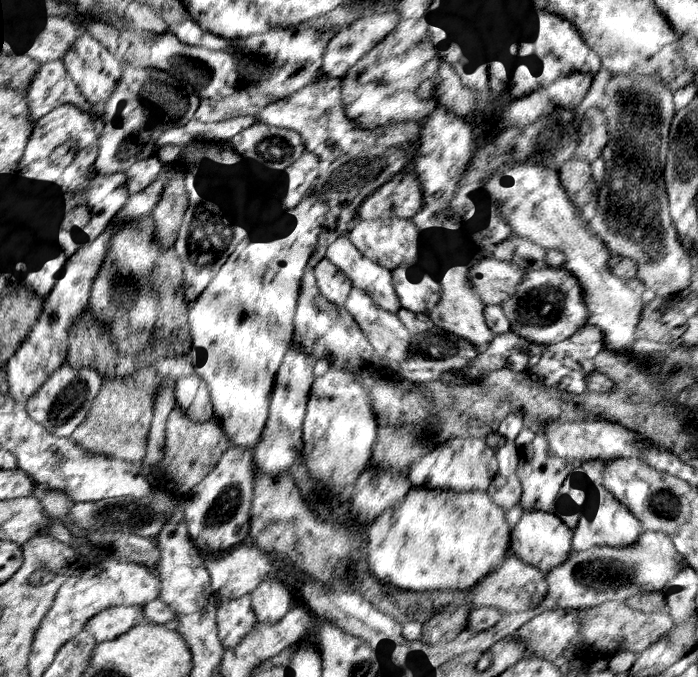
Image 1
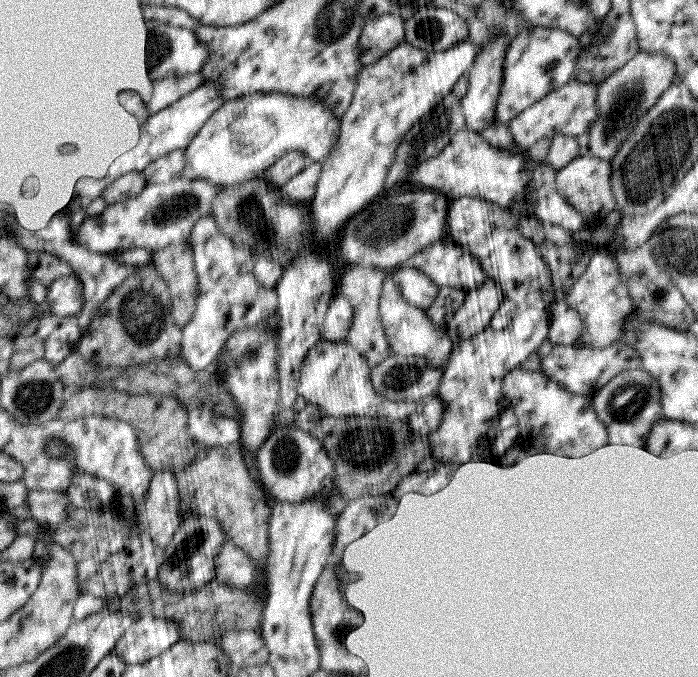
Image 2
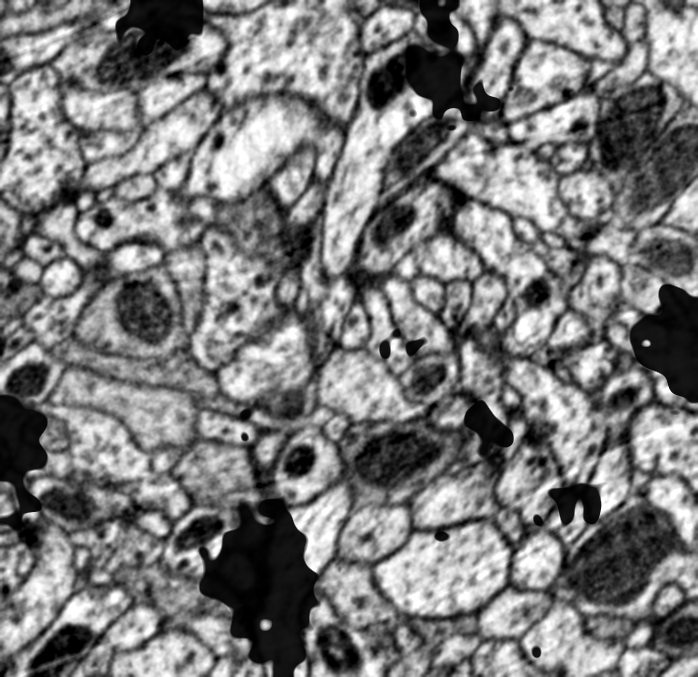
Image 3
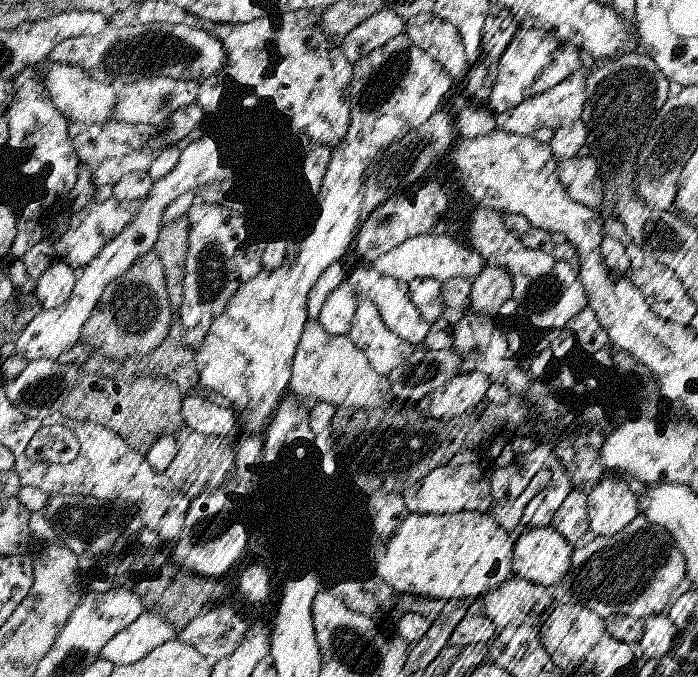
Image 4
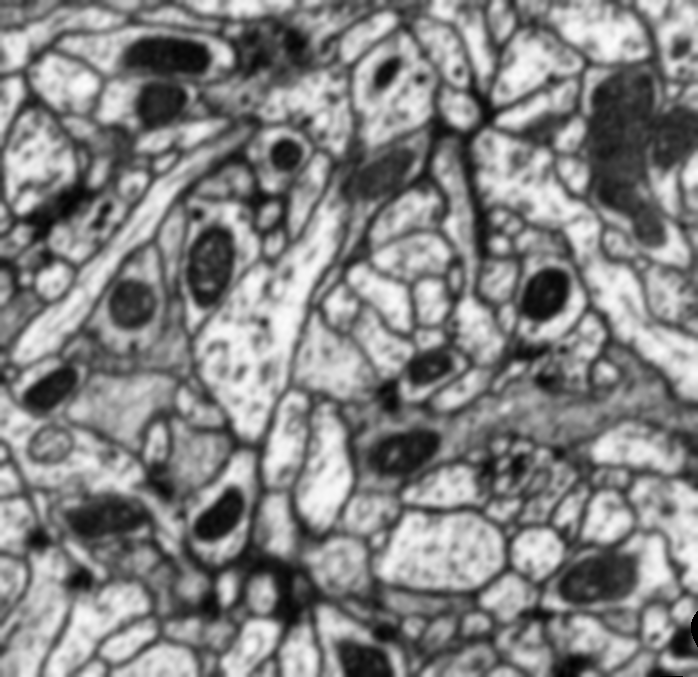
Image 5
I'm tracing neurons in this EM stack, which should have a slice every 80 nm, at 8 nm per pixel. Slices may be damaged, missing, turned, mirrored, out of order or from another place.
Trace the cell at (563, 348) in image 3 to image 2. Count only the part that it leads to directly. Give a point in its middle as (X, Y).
(567, 325)

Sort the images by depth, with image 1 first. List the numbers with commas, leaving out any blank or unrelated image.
1, 5, 4, 3, 2

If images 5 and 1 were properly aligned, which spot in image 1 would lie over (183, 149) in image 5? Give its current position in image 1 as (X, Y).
(186, 144)

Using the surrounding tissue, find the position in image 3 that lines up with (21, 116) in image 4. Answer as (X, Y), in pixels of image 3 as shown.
(24, 118)

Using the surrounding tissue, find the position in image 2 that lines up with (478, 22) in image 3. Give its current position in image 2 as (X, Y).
(468, 18)

